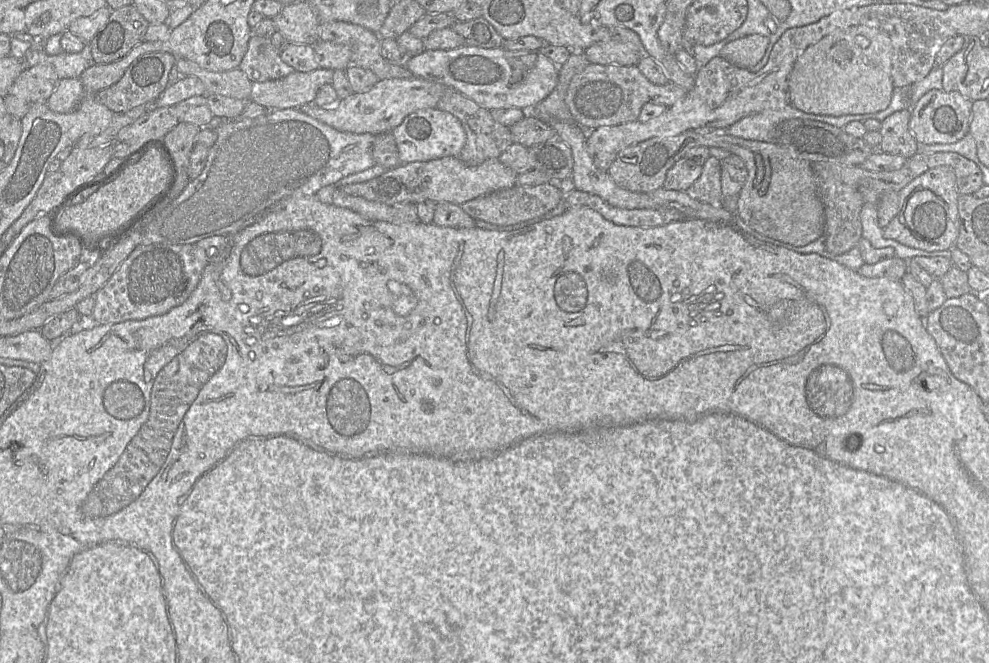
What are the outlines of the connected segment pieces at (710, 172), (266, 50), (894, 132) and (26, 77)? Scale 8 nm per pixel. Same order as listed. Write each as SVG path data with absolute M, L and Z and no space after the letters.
M710 156L702 166L700 177L688 191L700 202L720 206L723 201L720 161Z
M252 35L248 50L239 68L254 82L265 82L288 76L295 69L284 63L281 53L273 46L271 38Z
M911 109L894 112L881 123L882 137L878 150L907 159L917 153L918 142L909 128Z
M49 65L25 69L4 97L8 113L21 120L35 104L47 104L58 81L57 73Z

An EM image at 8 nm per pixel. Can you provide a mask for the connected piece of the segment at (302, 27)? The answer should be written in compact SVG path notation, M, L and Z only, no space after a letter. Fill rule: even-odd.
M309 1L284 5L273 18L277 31L293 44L315 45L319 42L319 26L316 11Z

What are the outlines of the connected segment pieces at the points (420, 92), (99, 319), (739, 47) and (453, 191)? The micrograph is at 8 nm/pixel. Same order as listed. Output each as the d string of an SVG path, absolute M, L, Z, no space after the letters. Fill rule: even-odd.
M392 78L379 80L366 93L353 93L349 97L339 99L332 108L308 104L301 107L300 110L338 131L355 134L370 133L376 136L391 132L412 112L426 108L437 108L437 103L446 89L449 88L423 78Z
M190 244L139 245L94 295L92 317L99 324L115 324L165 314L189 298L208 263L195 255Z
M748 35L725 45L719 56L737 67L750 69L762 59L768 42L765 36Z
M447 156L429 161L401 164L370 181L347 184L340 186L339 189L345 194L387 205L409 202L418 204L425 200L461 205L477 197L512 188L516 185L517 176L513 170L504 166L498 158L489 159L477 166L468 166L458 157Z

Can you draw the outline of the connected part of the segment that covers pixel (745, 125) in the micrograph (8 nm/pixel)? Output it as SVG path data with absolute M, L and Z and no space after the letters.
M787 104L784 108L774 112L756 113L735 122L725 132L728 135L740 137L746 140L772 142L772 129L781 121L801 118L815 120L815 115L806 113Z

